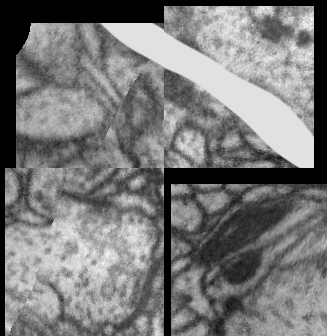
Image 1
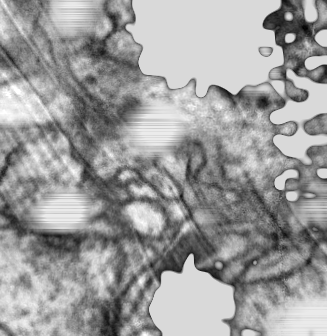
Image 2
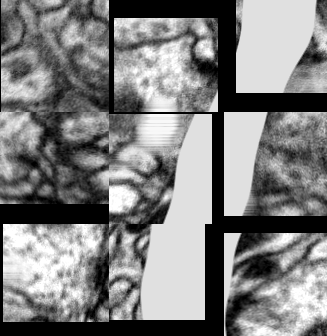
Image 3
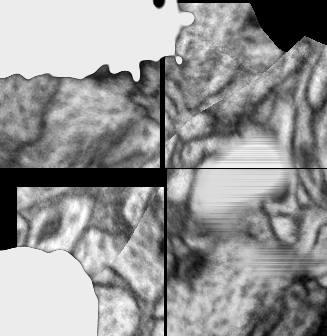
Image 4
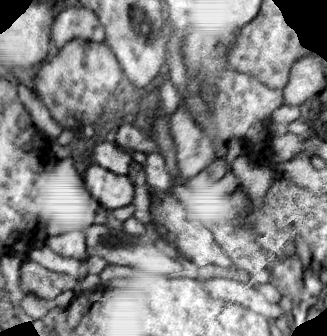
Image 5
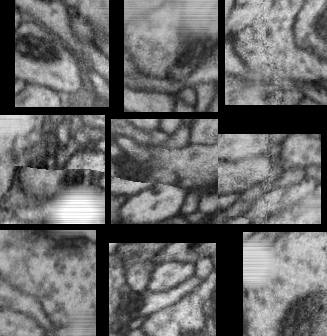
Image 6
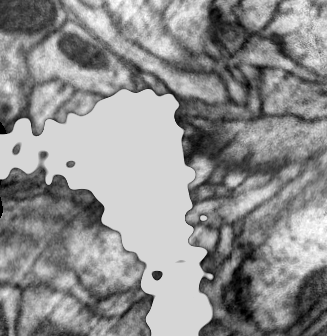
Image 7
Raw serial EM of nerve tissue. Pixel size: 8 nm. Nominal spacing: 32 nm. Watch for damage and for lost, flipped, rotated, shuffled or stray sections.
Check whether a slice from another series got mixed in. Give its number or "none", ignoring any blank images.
none

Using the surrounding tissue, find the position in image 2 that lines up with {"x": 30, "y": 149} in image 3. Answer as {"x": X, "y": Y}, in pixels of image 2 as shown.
{"x": 70, "y": 187}

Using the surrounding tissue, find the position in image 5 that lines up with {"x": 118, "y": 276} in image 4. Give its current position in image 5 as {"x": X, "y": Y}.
{"x": 55, "y": 52}

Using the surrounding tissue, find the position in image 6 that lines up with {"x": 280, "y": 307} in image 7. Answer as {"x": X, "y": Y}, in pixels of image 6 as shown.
{"x": 268, "y": 328}

